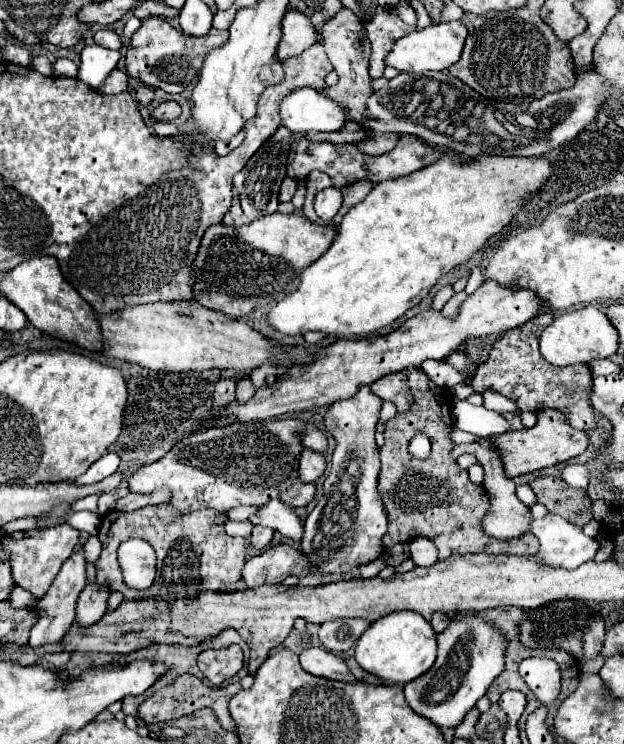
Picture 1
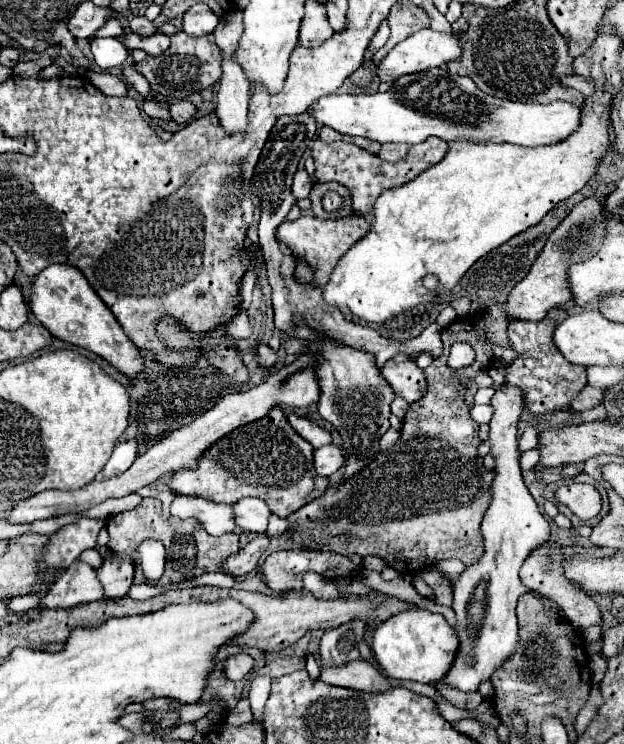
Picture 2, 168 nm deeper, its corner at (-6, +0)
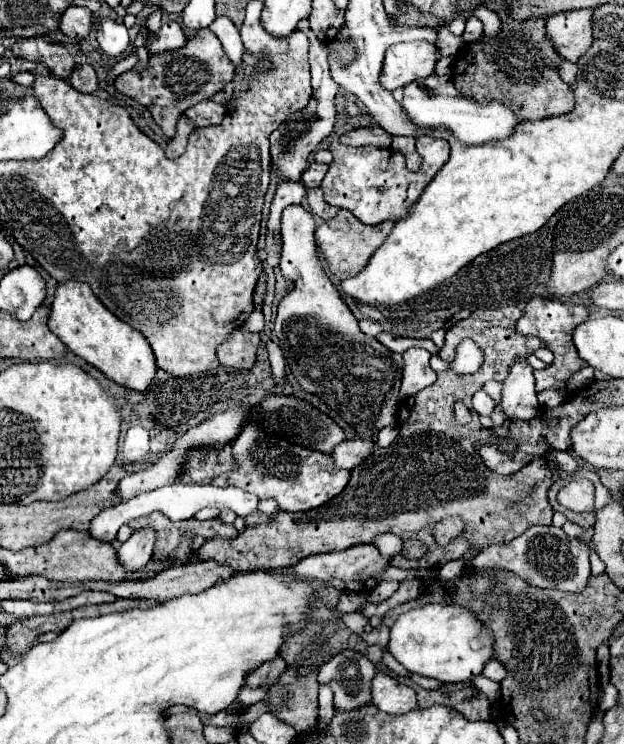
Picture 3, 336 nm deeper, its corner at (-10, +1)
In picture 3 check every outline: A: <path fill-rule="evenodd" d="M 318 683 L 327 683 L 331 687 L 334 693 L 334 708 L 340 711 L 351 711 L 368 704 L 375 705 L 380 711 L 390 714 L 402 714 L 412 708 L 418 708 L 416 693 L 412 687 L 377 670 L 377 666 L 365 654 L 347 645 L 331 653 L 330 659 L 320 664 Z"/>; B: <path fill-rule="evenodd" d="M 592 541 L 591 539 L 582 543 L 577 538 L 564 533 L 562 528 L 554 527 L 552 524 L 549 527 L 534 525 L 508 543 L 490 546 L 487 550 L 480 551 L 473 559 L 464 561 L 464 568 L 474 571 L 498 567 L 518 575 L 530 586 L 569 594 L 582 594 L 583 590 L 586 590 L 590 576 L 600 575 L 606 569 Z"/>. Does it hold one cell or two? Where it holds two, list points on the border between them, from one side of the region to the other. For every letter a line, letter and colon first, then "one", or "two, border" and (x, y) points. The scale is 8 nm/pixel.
A: two, border (376, 669), (369, 685), (372, 703)
B: two, border (584, 542), (589, 550), (588, 562), (592, 575)

